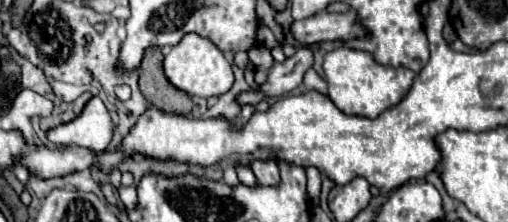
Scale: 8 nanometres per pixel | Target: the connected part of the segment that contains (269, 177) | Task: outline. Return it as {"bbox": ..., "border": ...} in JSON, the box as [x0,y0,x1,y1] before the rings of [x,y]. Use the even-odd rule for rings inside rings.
{"bbox":[252,161,280,185],"border":[[[254,161],[252,171],[260,185],[278,185],[280,183],[280,171],[274,161]]]}

